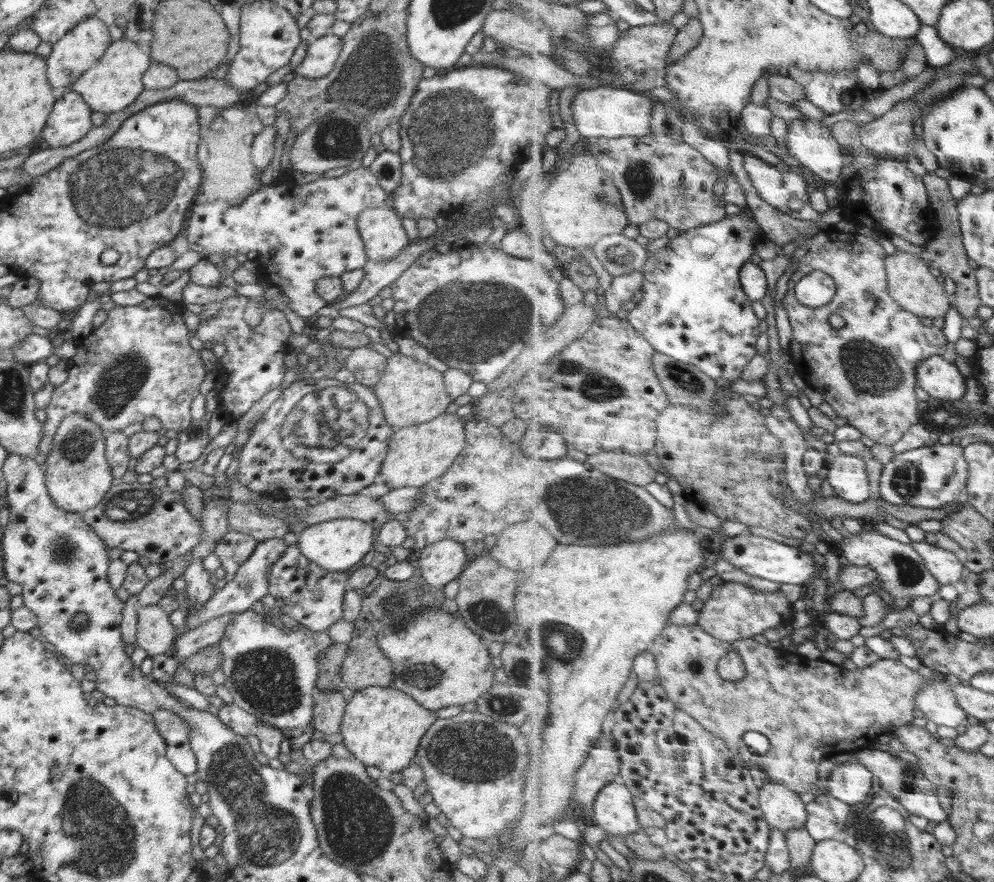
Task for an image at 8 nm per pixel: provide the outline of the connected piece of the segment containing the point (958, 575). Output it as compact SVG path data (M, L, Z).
M928 540L913 542L915 549L925 558L928 568L942 584L956 584L962 580L965 563L954 552L933 545Z

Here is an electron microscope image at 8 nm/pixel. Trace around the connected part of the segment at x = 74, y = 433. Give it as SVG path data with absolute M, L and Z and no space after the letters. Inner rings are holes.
M75 412L62 420L44 464L45 485L54 504L66 512L90 510L100 504L112 486L112 471L105 457L106 434L95 422Z

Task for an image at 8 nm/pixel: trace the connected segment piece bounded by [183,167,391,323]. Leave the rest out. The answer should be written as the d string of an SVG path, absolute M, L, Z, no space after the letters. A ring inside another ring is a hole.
M370 168L350 170L338 178L318 178L314 182L299 183L291 173L281 176L269 186L261 186L249 194L236 206L230 206L222 200L210 204L194 204L188 213L184 225L187 247L198 252L202 258L210 254L235 256L240 253L258 252L266 256L266 279L270 285L280 289L288 298L292 312L296 312L305 322L313 321L313 314L328 303L316 293L316 280L328 277L340 277L343 272L363 268L369 259L362 246L360 233L356 227L356 218L366 208L384 208L390 206L391 194L386 193Z

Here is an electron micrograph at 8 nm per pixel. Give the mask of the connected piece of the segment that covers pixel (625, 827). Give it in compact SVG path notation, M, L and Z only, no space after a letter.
M612 781L595 802L595 821L612 836L623 837L644 829L635 805L635 796L626 784Z

